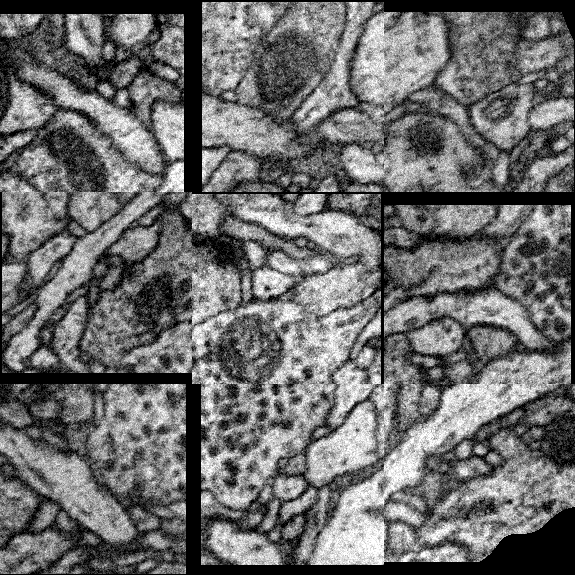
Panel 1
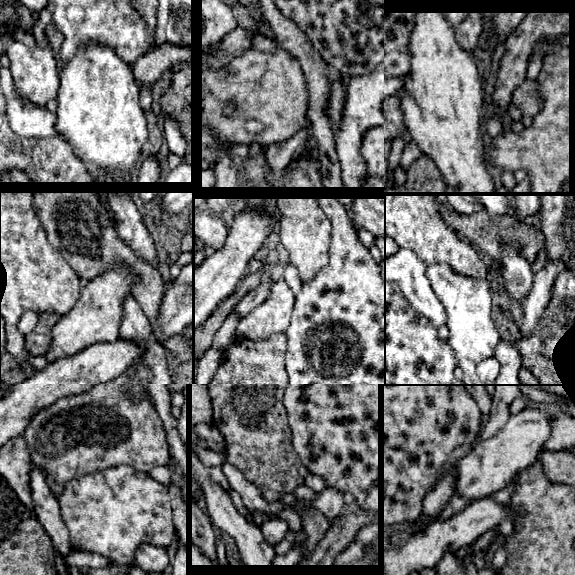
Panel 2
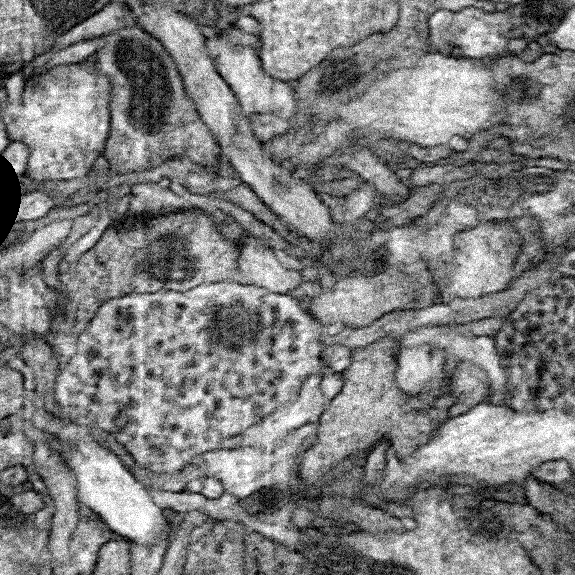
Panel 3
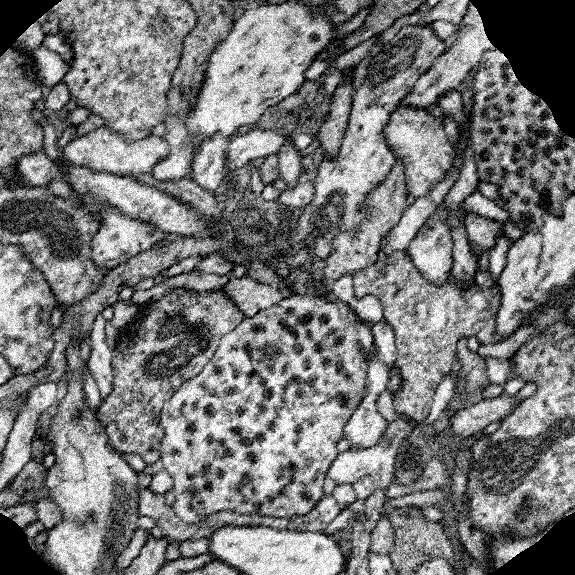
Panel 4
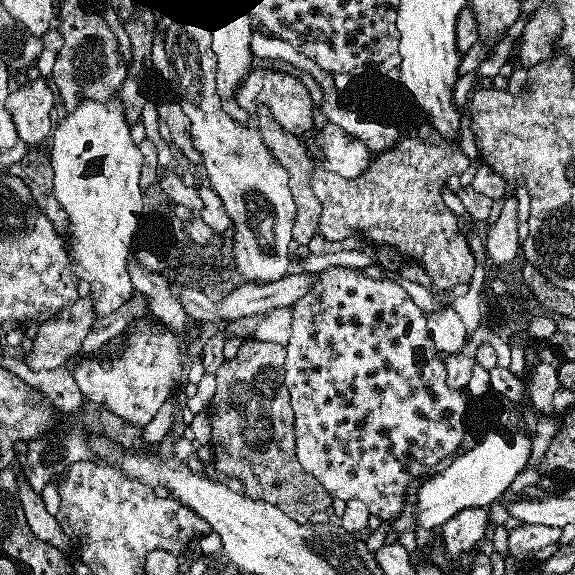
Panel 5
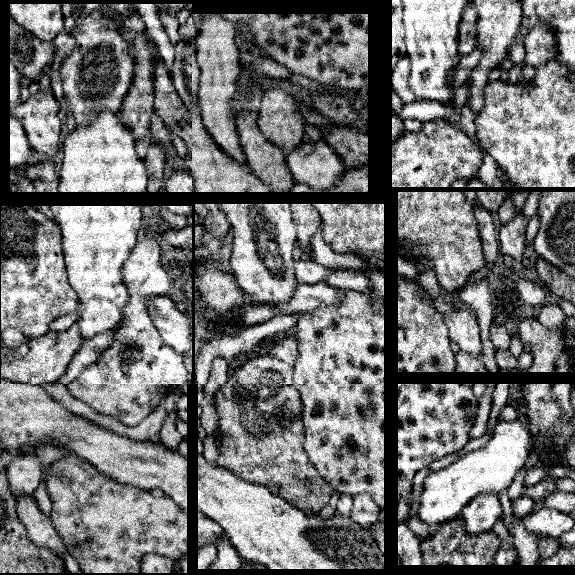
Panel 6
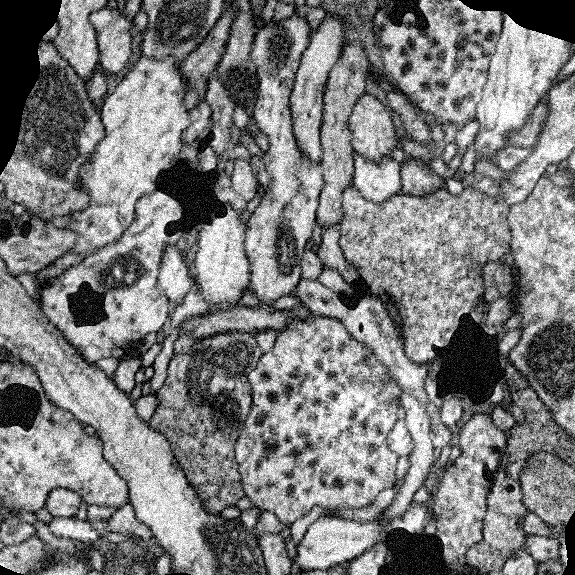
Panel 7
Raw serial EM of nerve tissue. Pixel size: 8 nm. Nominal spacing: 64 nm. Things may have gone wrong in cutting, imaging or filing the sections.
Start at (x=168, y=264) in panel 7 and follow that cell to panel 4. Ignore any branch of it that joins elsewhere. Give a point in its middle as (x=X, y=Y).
(x=209, y=169)

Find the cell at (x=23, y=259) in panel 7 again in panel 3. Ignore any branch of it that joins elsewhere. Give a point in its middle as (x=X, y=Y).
(x=256, y=94)

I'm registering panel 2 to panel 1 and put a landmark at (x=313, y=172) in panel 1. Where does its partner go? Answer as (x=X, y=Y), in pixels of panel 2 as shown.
(x=185, y=232)

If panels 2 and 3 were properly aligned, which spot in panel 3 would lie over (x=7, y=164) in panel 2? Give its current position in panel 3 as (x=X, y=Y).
(x=400, y=8)

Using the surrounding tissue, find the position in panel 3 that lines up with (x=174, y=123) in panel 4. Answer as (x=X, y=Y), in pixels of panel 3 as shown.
(x=309, y=89)

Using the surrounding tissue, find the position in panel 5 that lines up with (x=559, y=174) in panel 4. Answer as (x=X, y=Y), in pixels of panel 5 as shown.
(x=380, y=8)

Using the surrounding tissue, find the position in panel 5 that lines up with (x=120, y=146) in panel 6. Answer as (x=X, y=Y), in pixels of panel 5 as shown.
(x=111, y=142)

